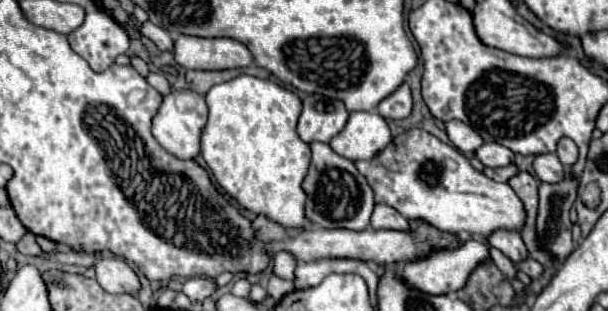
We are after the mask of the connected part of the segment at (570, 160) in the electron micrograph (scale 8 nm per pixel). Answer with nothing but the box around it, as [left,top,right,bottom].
[557,139,577,165]

